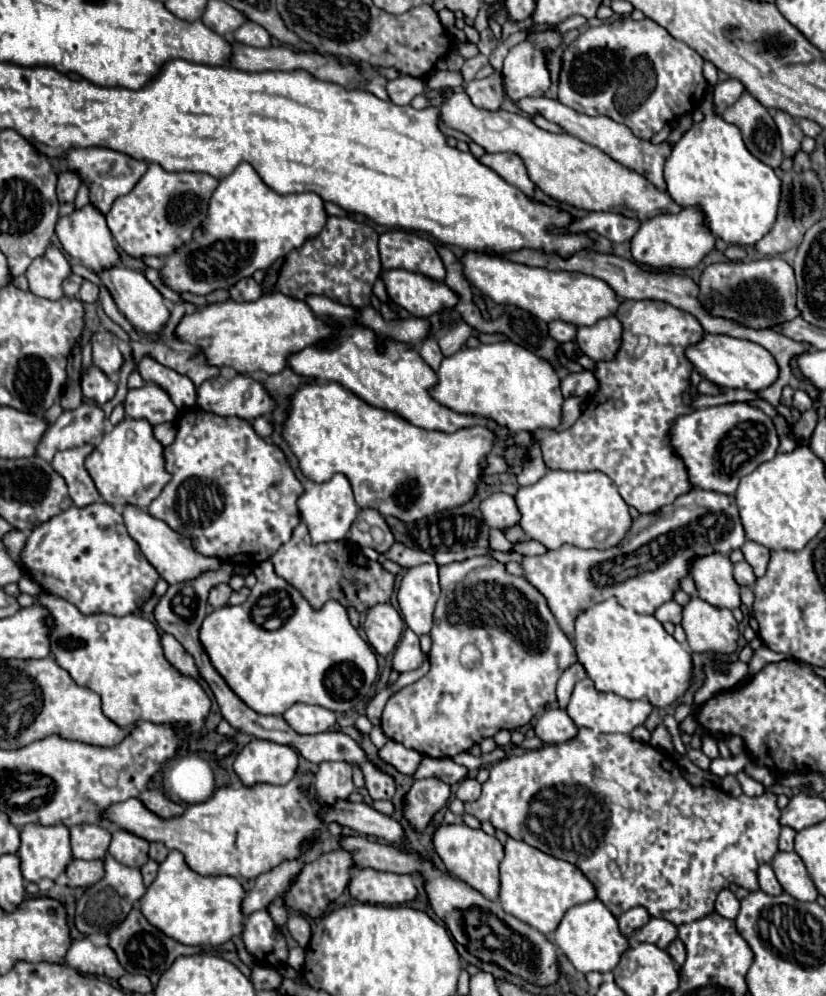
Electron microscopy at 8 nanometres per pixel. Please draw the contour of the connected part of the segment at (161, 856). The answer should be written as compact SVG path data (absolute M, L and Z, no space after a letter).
M153 842L151 848L149 848L149 858L155 860L155 862L163 862L169 854L169 848L165 844L159 844L159 842Z

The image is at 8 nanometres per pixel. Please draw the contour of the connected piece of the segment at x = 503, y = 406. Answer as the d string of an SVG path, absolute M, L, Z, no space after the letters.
M493 342L459 350L443 358L435 374L437 384L429 390L431 396L455 412L493 418L511 432L533 432L537 428L557 428L561 424L563 396L557 372L549 362L517 344Z

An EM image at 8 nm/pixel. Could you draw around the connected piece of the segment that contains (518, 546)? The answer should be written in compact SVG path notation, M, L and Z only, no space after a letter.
M529 540L529 542L515 542L513 544L513 552L519 552L523 556L535 556L535 554L545 554L547 548L541 542Z

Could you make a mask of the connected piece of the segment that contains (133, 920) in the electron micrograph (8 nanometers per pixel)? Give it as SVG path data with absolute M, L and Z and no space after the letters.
M139 904L133 906L133 910L129 912L127 920L123 924L119 924L111 934L109 934L109 946L115 952L119 964L125 968L125 972L129 974L145 974L145 976L153 976L153 974L163 974L167 968L171 968L171 964L179 958L179 956L191 956L191 954L199 954L203 948L195 948L195 946L185 946L179 944L177 940L171 940L169 936L165 936L163 932L159 932L155 926L151 926L145 916L139 910Z

